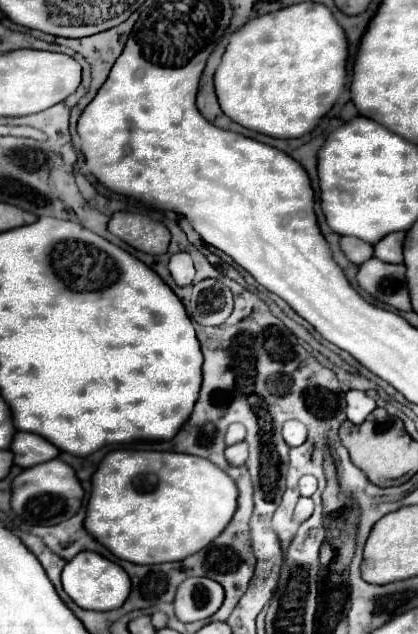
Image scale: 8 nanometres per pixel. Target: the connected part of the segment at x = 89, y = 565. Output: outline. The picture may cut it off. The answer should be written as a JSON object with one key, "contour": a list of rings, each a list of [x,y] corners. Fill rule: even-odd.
{"contour":[[[80,552],[78,556],[74,556],[62,572],[62,586],[64,592],[80,606],[86,610],[114,610],[120,608],[128,594],[130,594],[130,578],[128,574],[114,562],[106,560],[104,556],[96,554],[96,552]]]}

